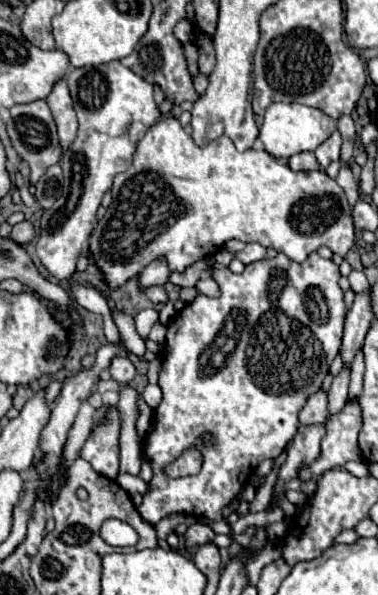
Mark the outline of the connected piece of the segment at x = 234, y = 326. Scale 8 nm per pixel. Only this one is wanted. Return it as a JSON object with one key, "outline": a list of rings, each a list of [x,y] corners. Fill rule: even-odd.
{"outline":[[[279,253],[275,259],[247,265],[241,275],[231,273],[227,267],[215,267],[213,279],[221,287],[221,297],[211,299],[199,295],[167,325],[165,355],[159,375],[163,401],[155,409],[153,429],[143,441],[143,455],[153,469],[149,491],[143,495],[143,505],[139,505],[139,513],[147,523],[155,525],[171,513],[221,521],[221,509],[241,493],[255,467],[263,459],[275,459],[283,453],[285,445],[299,429],[297,415],[301,407],[321,389],[329,365],[341,347],[347,307],[337,283],[339,277],[339,265],[331,259],[321,259],[317,253],[309,255],[303,263],[295,263]],[[203,433],[211,433],[211,447],[203,445]],[[191,445],[199,447],[203,453],[201,473],[195,477],[169,479],[163,467]]]}

